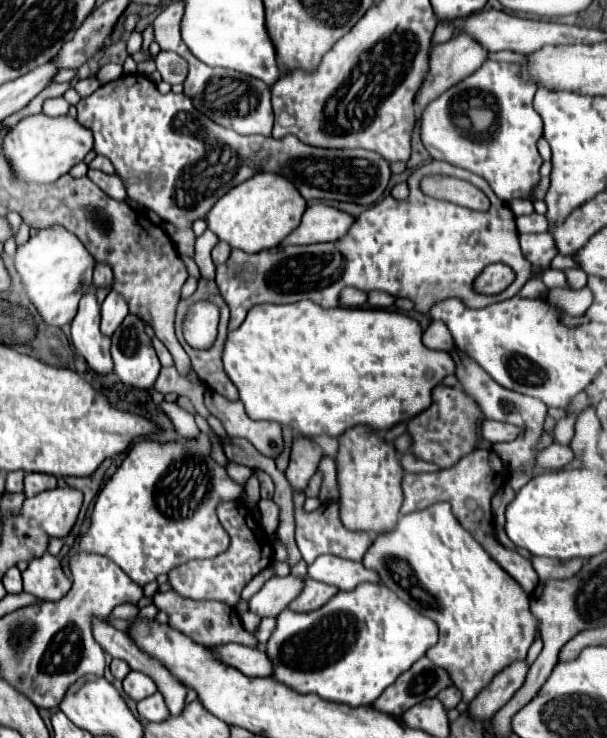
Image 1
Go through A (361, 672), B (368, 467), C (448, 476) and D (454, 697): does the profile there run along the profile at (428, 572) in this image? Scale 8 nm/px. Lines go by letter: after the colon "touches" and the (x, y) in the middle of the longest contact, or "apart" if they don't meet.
A: touches (416, 610)
B: touches (390, 531)
C: touches (474, 538)
D: touches (458, 690)

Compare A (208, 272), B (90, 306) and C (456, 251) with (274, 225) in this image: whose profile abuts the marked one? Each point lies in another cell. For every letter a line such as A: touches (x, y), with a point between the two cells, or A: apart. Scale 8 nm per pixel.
A: touches (214, 232)
B: apart
C: touches (255, 252)

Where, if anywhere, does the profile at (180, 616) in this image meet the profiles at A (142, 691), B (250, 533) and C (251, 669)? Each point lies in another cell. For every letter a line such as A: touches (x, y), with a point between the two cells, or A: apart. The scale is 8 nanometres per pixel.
A: apart
B: touches (203, 599)
C: touches (235, 643)

